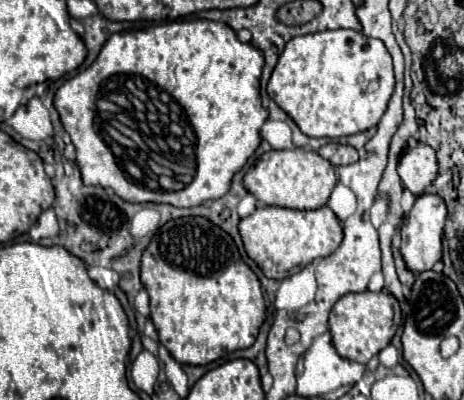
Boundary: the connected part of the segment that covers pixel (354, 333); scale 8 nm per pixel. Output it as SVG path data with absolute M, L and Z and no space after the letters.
M366 290L366 292L358 292L358 294L346 294L334 304L334 308L330 312L332 344L334 344L336 352L346 360L366 364L370 358L374 358L382 348L386 348L391 343L396 330L392 294L388 294L388 292Z

